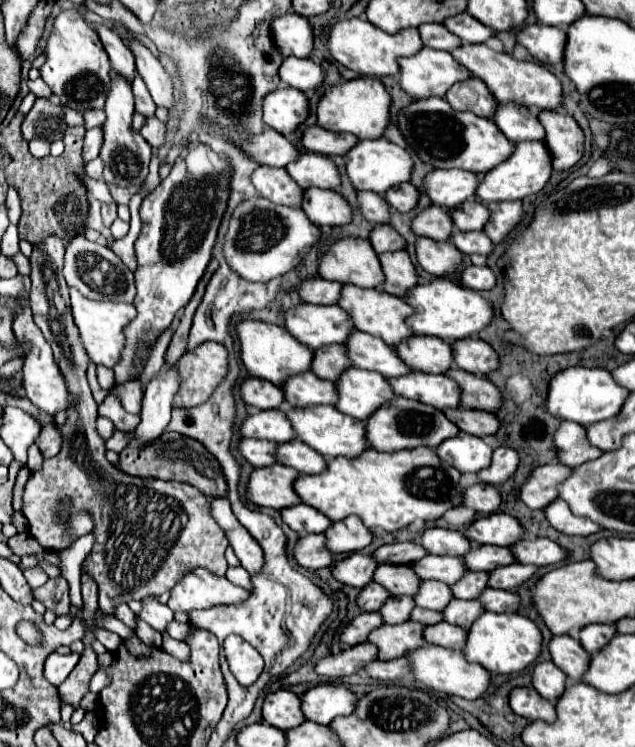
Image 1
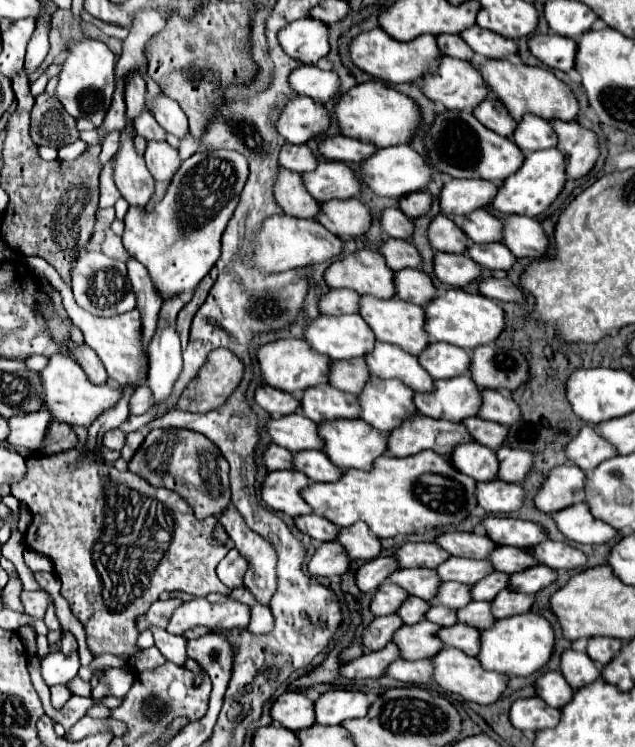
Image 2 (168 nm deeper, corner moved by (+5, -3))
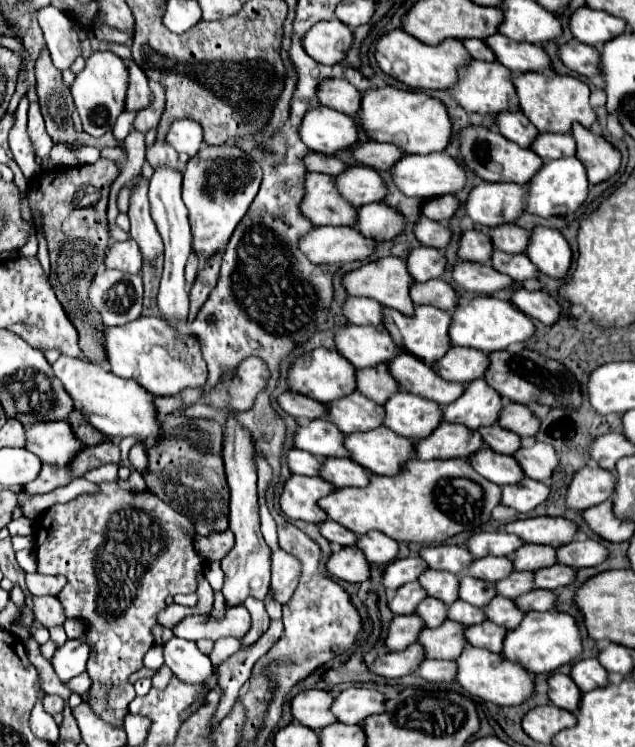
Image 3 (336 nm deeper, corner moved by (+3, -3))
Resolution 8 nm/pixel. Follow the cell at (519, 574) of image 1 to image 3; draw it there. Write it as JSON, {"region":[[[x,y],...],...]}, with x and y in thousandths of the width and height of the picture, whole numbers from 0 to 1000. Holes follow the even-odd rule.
{"region":[[[877,754],[871,759],[858,759],[852,764],[843,764],[843,786],[874,791],[874,788],[899,783],[906,778],[906,772],[909,772],[909,762],[890,759],[887,754]]]}

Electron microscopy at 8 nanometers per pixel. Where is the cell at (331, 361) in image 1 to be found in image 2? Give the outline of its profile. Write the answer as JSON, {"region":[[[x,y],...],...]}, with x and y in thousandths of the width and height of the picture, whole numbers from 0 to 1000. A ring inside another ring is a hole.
{"region":[[[572,478],[521,483],[518,515],[531,518],[534,523],[546,523],[546,526],[562,529],[578,507],[581,507],[581,497],[578,497]]]}

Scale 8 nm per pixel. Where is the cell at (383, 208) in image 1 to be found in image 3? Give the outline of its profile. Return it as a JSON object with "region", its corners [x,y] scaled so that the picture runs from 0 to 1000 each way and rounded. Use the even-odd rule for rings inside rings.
{"region":[[[660,290],[660,296],[650,304],[657,320],[672,328],[672,331],[685,331],[685,333],[701,333],[710,325],[710,307],[701,299],[691,296],[679,296],[672,290]]]}

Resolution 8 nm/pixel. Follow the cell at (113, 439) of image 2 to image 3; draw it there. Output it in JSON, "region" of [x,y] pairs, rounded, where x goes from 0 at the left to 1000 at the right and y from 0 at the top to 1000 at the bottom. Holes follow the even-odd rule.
{"region":[[[181,590],[172,593],[159,593],[150,598],[137,598],[137,604],[131,601],[112,620],[109,620],[109,633],[112,641],[131,639],[137,631],[153,628],[165,620],[187,620],[187,596]]]}

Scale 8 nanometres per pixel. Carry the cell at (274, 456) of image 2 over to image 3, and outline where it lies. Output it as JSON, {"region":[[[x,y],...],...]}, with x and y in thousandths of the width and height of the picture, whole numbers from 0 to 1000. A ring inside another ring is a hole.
{"region":[[[458,601],[452,606],[452,620],[455,620],[455,628],[468,636],[496,639],[502,636],[502,628],[506,628],[506,614],[474,601]]]}

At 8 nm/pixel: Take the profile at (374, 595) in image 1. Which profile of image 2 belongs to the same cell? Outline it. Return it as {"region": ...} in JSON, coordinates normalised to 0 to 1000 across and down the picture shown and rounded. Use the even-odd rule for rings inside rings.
{"region":[[[609,778],[600,786],[594,786],[594,791],[587,794],[581,815],[587,823],[616,823],[628,815],[628,810],[638,805],[638,799],[641,799],[638,788]]]}

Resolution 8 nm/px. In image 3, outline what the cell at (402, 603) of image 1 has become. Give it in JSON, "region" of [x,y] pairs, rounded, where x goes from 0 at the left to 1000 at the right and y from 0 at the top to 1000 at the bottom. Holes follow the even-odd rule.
{"region":[[[672,799],[660,810],[657,823],[672,834],[672,839],[691,839],[704,829],[704,810],[685,799]]]}

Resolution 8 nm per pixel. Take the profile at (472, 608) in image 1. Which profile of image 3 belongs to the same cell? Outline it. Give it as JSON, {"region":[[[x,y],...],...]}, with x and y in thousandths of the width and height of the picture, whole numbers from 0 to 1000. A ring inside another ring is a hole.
{"region":[[[786,797],[776,799],[773,807],[767,813],[761,813],[761,818],[770,826],[770,831],[776,831],[776,834],[795,839],[795,842],[814,839],[824,831],[824,823],[827,823],[811,813],[808,802],[792,802]]]}

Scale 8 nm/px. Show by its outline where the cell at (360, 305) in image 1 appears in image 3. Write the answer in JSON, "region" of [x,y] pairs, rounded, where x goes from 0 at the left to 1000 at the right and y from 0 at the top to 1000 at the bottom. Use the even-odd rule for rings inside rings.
{"region":[[[660,408],[660,411],[654,411],[654,422],[650,424],[635,422],[625,414],[613,414],[613,411],[603,414],[603,422],[606,422],[606,440],[616,446],[616,451],[622,454],[622,459],[635,470],[666,481],[676,489],[691,483],[701,475],[701,470],[707,470],[707,465],[710,465],[707,438],[713,432],[710,419],[685,414],[685,411],[676,411],[676,408]]]}

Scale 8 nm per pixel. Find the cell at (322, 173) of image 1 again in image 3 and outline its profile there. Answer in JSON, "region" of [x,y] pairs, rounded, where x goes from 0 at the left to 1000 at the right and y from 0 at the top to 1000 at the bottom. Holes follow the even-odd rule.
{"region":[[[559,221],[540,229],[528,237],[534,258],[556,272],[559,277],[578,274],[578,272],[597,272],[609,261],[609,245],[603,237],[575,221]]]}

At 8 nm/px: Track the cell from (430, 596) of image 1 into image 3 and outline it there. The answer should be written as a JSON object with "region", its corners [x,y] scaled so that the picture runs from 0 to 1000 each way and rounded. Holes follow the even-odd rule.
{"region":[[[732,770],[732,772],[726,772],[723,799],[748,813],[764,813],[780,799],[780,780]]]}

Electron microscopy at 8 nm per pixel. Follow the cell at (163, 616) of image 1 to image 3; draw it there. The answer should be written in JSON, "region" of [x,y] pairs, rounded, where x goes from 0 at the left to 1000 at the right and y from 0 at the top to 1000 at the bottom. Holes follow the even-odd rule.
{"region":[[[272,853],[260,861],[260,890],[288,914],[323,914],[332,901],[332,885],[304,858]]]}

